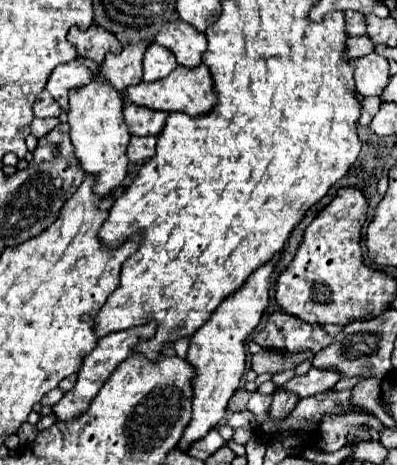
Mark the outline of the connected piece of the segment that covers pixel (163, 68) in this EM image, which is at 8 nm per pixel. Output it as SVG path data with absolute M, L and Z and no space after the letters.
M151 44L143 56L143 82L155 82L165 78L177 66L175 56L159 44Z

